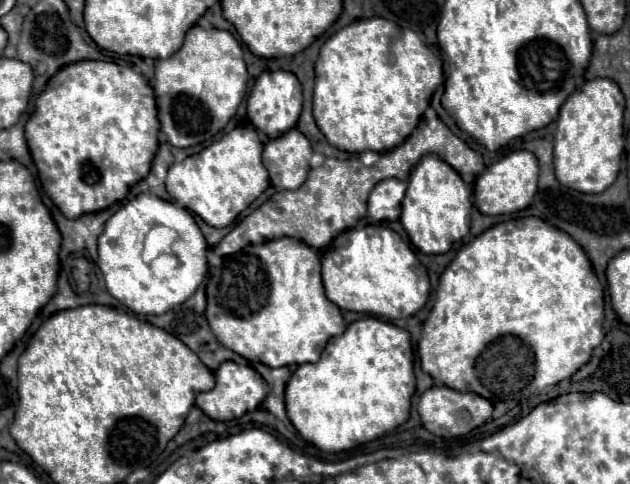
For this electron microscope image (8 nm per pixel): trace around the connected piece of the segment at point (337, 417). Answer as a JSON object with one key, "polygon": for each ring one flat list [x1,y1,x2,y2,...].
{"polygon":[[363,317,353,321,343,335,329,339,317,363,305,363,295,369,285,389,285,407,293,427,305,441,313,443,321,451,339,453,353,449,359,443,369,443,383,433,403,425,409,419,413,393,415,373,409,333,377,317]]}

